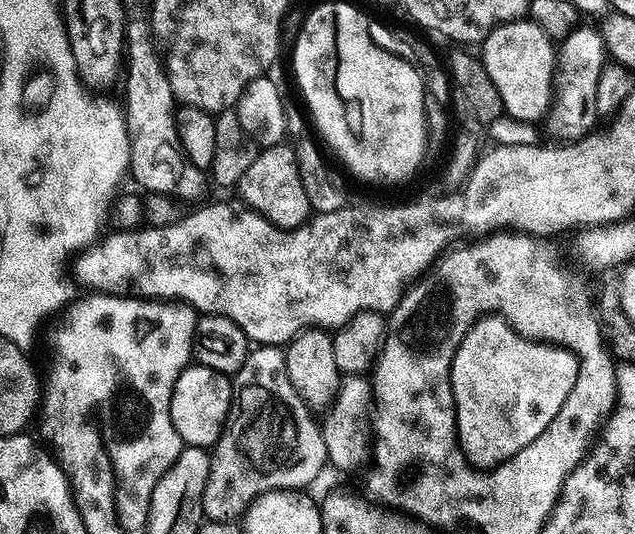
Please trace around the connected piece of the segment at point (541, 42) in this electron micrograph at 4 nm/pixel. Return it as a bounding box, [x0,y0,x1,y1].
[481,20,556,123]

